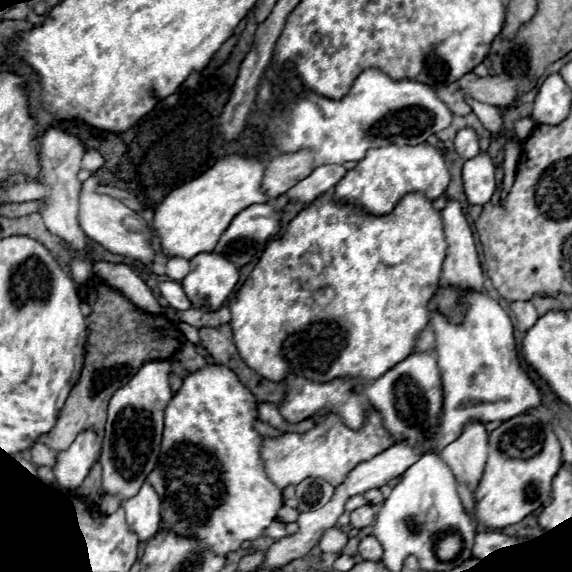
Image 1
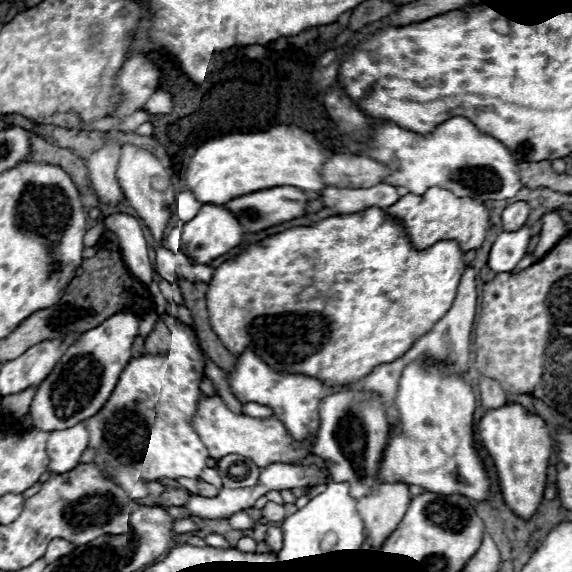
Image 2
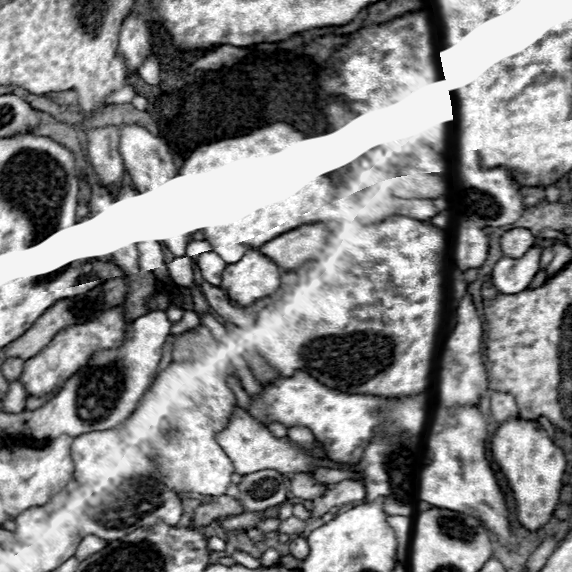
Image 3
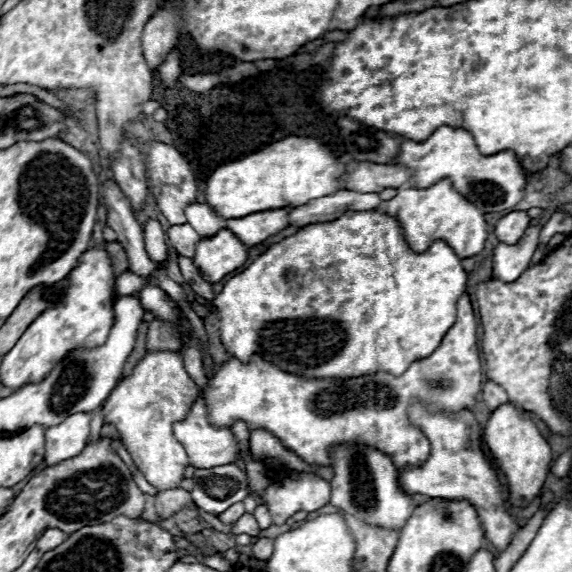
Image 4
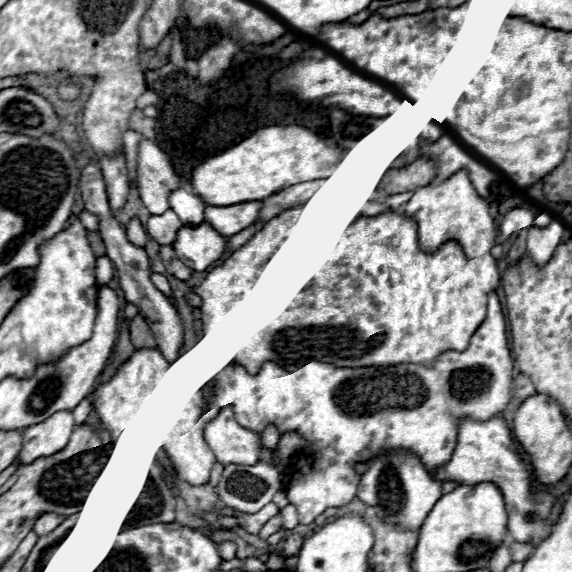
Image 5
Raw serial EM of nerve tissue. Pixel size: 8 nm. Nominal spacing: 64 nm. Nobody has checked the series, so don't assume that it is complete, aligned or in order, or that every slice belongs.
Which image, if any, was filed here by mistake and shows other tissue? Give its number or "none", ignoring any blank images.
none

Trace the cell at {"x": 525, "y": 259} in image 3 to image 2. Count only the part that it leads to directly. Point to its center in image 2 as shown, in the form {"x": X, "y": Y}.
{"x": 509, "y": 249}

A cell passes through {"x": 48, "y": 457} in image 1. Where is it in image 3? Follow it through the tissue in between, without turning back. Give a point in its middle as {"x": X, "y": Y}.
{"x": 11, "y": 369}

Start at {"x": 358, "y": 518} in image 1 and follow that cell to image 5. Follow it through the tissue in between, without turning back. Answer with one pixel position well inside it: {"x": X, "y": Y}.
{"x": 274, "y": 525}

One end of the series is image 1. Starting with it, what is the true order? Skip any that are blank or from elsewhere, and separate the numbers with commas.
1, 2, 3, 4, 5

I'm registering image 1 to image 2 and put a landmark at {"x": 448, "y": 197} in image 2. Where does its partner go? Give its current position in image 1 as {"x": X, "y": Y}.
{"x": 392, "y": 150}

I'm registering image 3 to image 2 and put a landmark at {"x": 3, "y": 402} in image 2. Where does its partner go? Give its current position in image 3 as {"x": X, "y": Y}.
{"x": 28, "y": 401}

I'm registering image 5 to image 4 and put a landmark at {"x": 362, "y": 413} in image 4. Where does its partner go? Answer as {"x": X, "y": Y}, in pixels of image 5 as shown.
{"x": 391, "y": 407}

